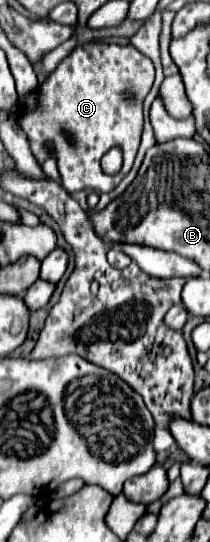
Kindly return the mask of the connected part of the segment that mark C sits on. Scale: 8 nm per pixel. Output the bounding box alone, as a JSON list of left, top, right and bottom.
[17,43,155,193]

